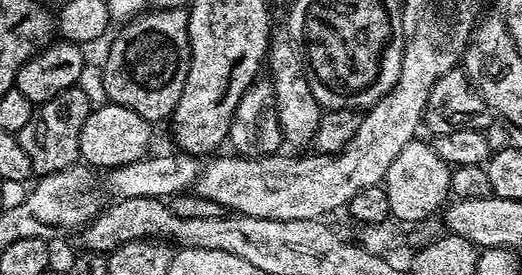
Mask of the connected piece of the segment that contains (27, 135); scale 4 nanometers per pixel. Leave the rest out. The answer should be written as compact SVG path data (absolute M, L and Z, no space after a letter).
M79 86L63 89L63 93L59 93L59 97L51 97L51 101L40 104L34 110L31 121L27 121L27 125L23 125L23 129L16 134L19 145L23 145L23 153L27 153L27 157L31 161L34 176L54 175L78 166L81 159L79 137L83 133L83 125L87 121L90 110L87 94L83 93L83 89Z

